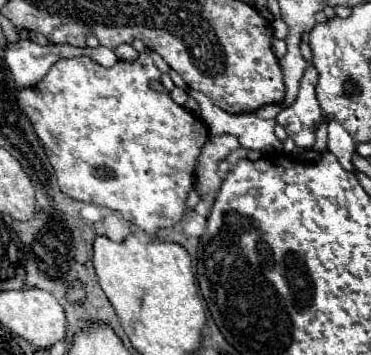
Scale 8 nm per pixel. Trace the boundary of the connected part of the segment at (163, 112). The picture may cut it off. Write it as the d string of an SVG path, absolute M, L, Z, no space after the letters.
M148 51L140 53L132 63L118 61L110 69L98 67L88 57L72 57L54 63L34 89L22 89L16 95L18 105L22 105L22 111L44 145L62 193L74 201L118 211L126 221L146 233L174 227L182 219L184 201L194 187L196 159L208 139L202 121L174 103L170 93L154 91L150 87L152 81L160 81L160 71Z

